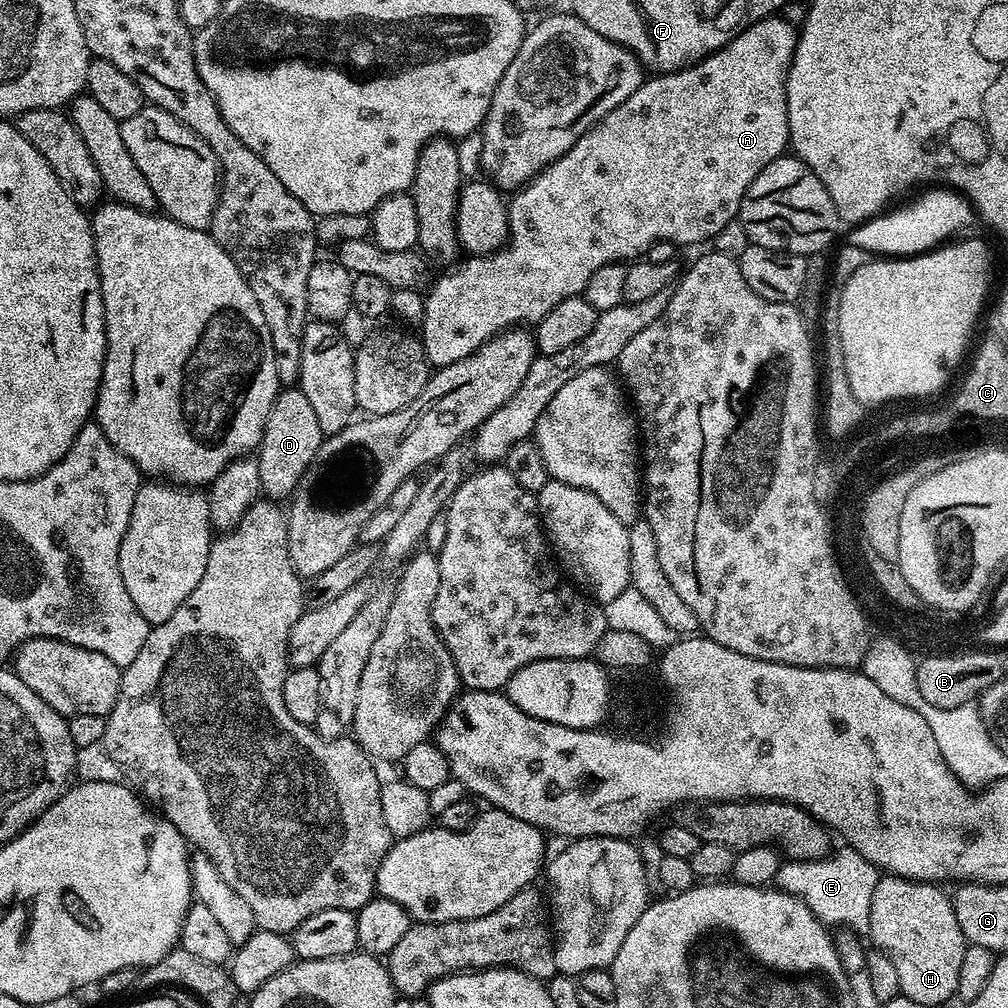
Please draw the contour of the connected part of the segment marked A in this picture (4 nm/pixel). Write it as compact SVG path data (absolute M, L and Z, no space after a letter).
M773 14L767 16L765 20L760 20L757 24L751 24L746 31L738 33L726 46L722 46L717 52L711 52L704 60L699 60L698 63L690 65L689 68L681 68L679 72L665 72L663 74L653 75L651 78L645 79L643 84L638 86L638 90L634 90L634 94L630 94L630 98L626 98L626 102L622 102L622 106L618 106L614 110L610 110L610 114L606 114L600 119L600 123L595 124L586 134L582 134L582 138L578 138L578 142L574 142L574 146L570 146L570 150L566 154L562 154L562 158L558 158L553 164L547 164L546 167L533 180L529 180L523 188L515 193L513 200L507 201L506 207L508 210L508 242L503 248L499 248L497 252L492 252L489 256L474 256L469 255L468 260L461 259L453 272L444 272L440 277L431 281L430 287L427 289L424 296L424 320L418 325L419 331L424 331L422 335L422 343L424 353L428 359L429 365L433 369L445 368L454 362L458 362L462 358L466 358L470 354L474 354L474 350L478 350L490 338L494 338L500 332L507 332L509 328L517 326L532 326L535 325L546 314L550 314L550 310L554 310L554 306L558 306L558 302L566 302L566 298L574 298L583 293L586 282L590 282L590 278L594 274L594 270L599 270L601 266L607 264L618 264L621 262L632 262L637 258L643 257L651 250L655 244L700 244L703 240L712 240L728 223L735 221L740 215L740 207L742 206L742 198L746 194L746 190L750 186L750 182L754 182L754 178L758 178L758 174L762 174L762 170L766 166L770 166L770 162L774 162L780 156L785 155L786 149L789 147L790 141L788 138L788 103L786 102L786 84L788 82L788 71L792 65L794 58L794 50L796 49L796 37L798 35L797 25L791 24L788 20L783 20L783 15Z

